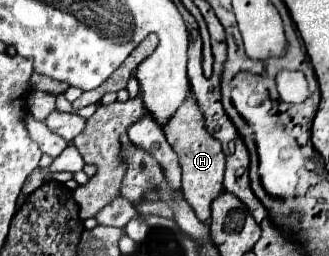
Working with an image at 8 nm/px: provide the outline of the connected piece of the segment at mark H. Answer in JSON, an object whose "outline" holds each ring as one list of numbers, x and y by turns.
{"outline":[[193,93,187,95,185,103,175,111,175,115,163,125,163,133,173,147,173,151,179,157,183,181,181,191,185,195,185,201,193,207,197,219,207,221,211,215,211,201,223,191,223,171,225,171,225,157,221,143,211,137,205,129,205,115,195,99]]}

